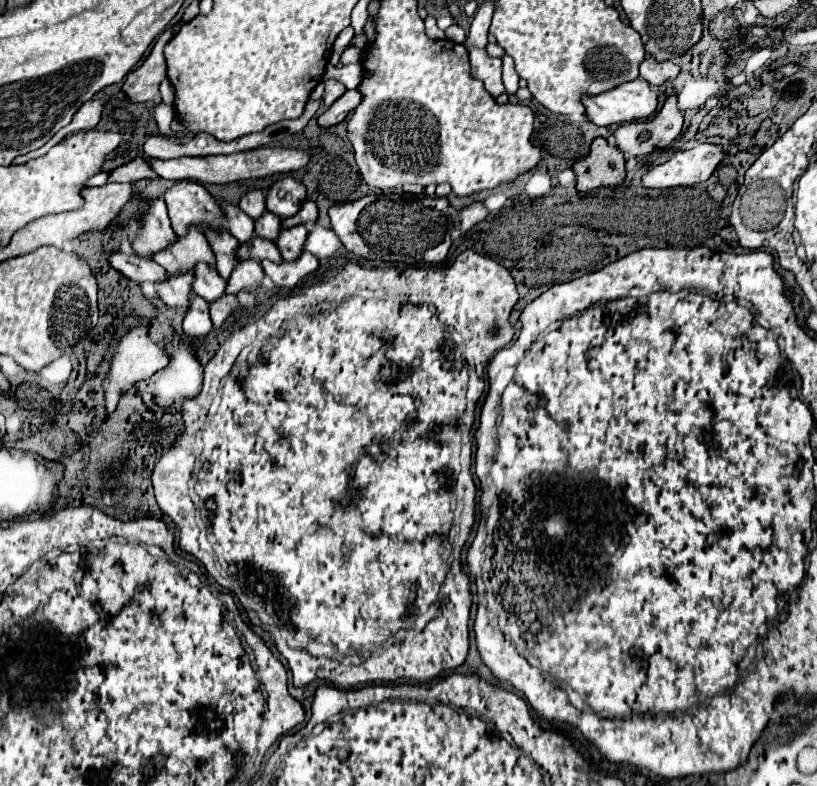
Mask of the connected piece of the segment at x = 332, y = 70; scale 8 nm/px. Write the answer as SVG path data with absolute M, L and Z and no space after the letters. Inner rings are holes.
M329 65L325 71L325 79L329 79L329 77L335 77L341 83L345 83L347 89L356 89L359 79L363 77L363 67L361 65L341 65L341 67Z

